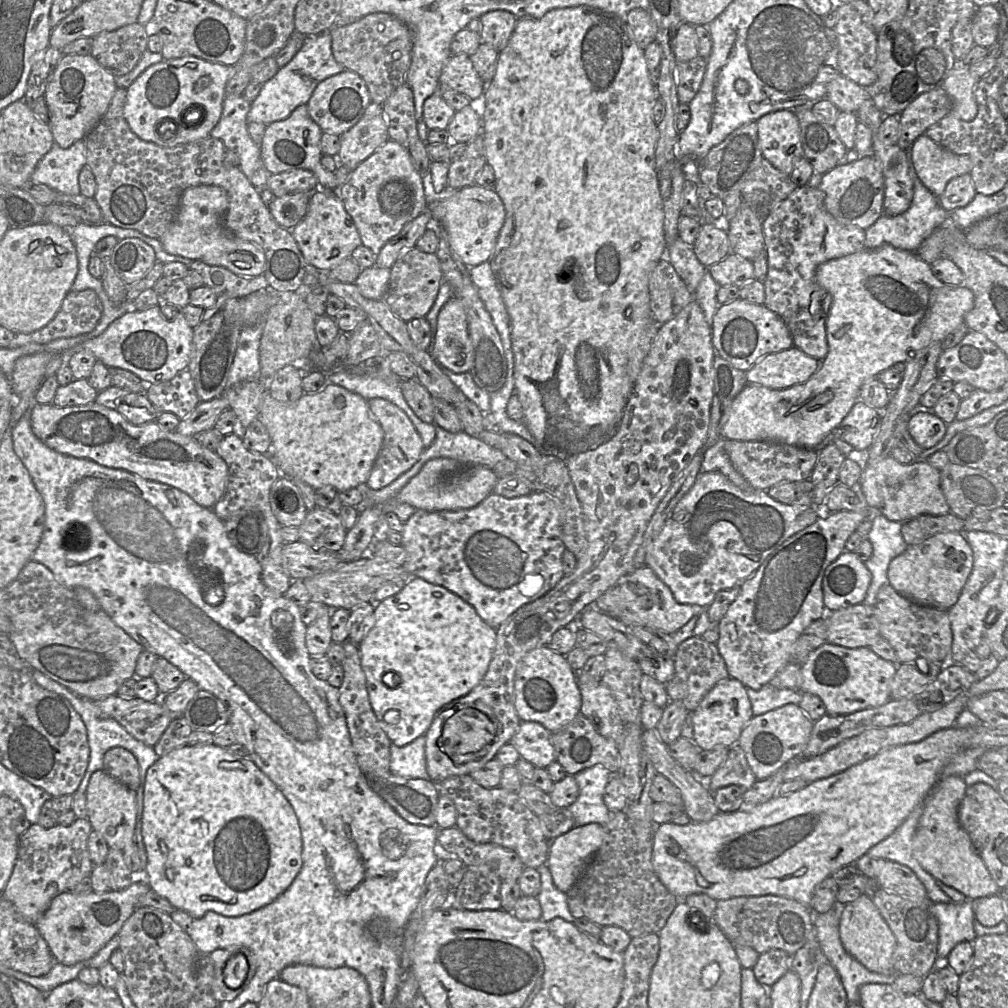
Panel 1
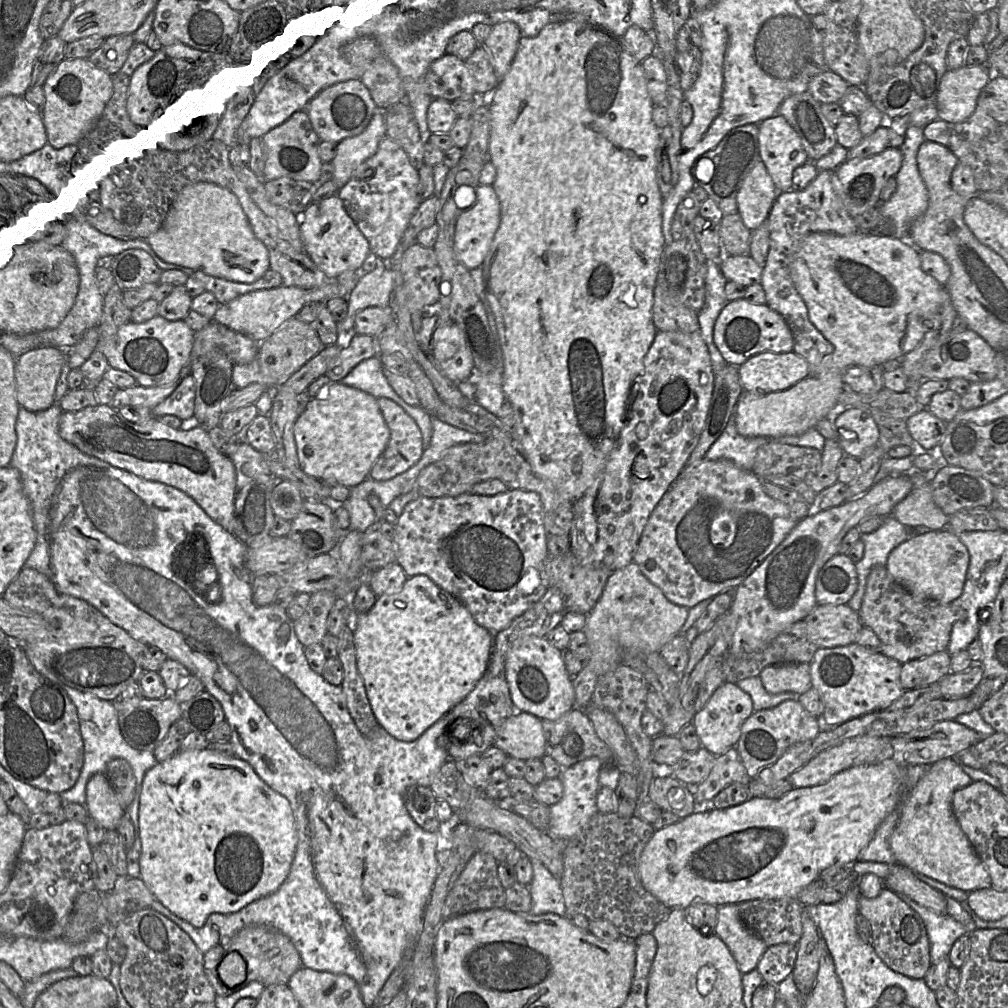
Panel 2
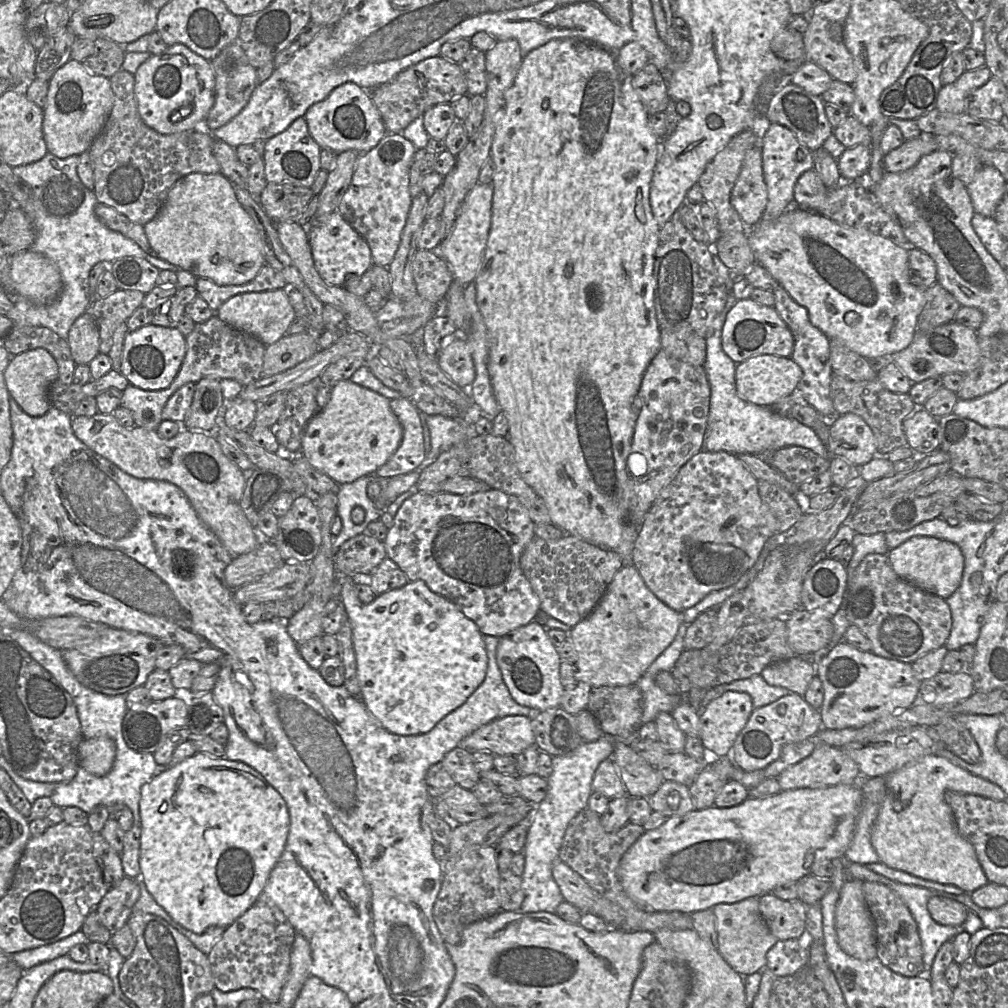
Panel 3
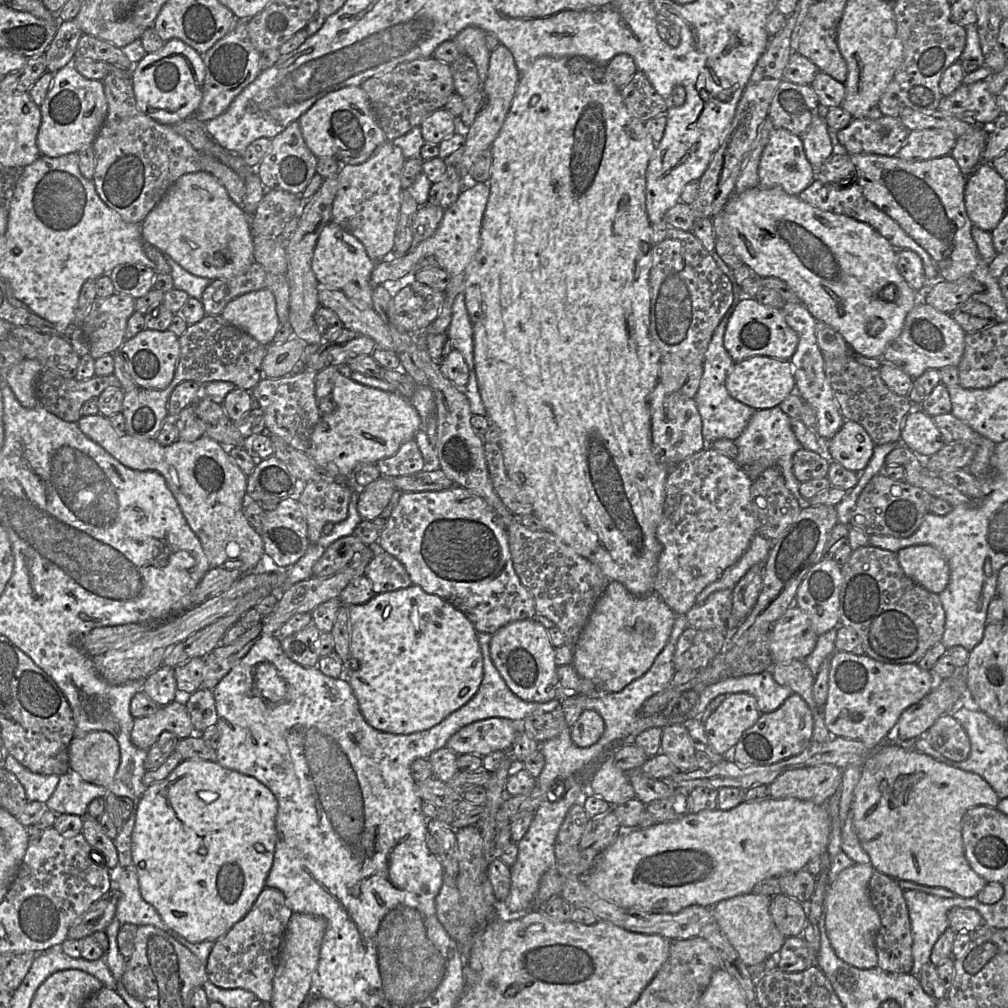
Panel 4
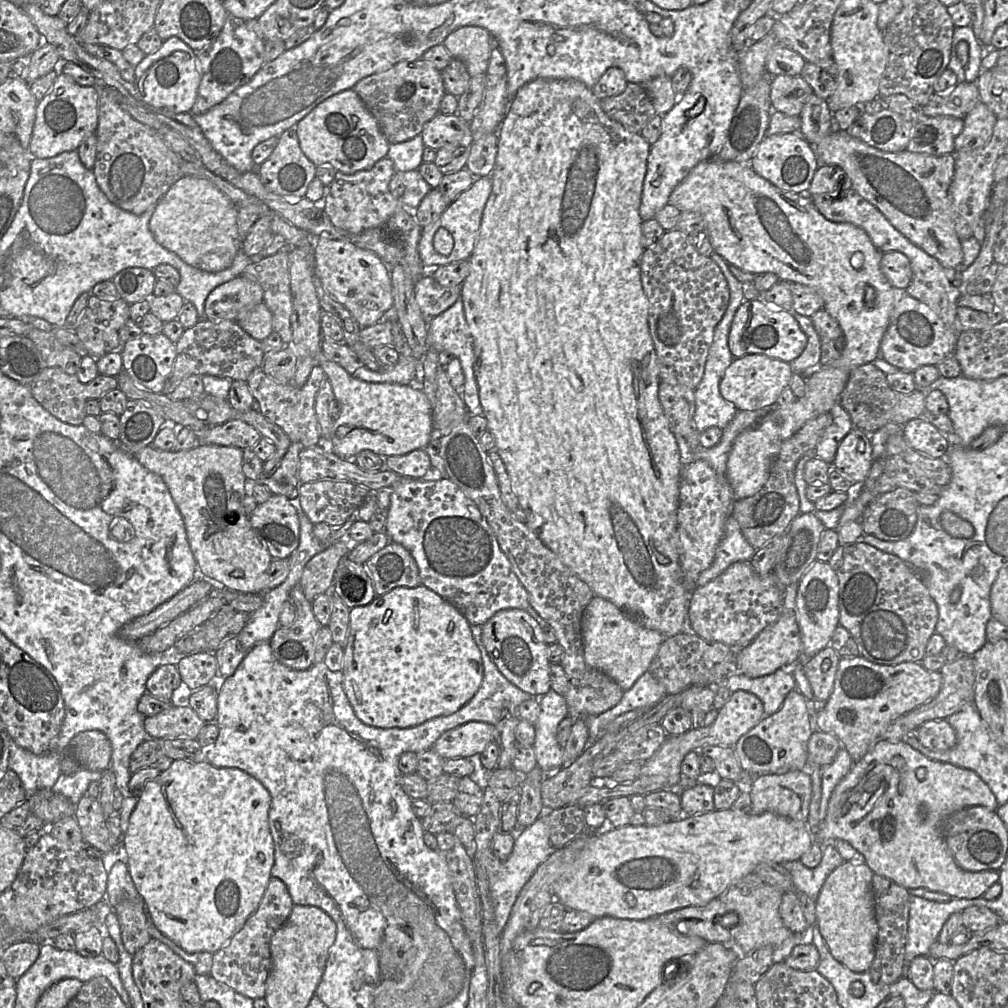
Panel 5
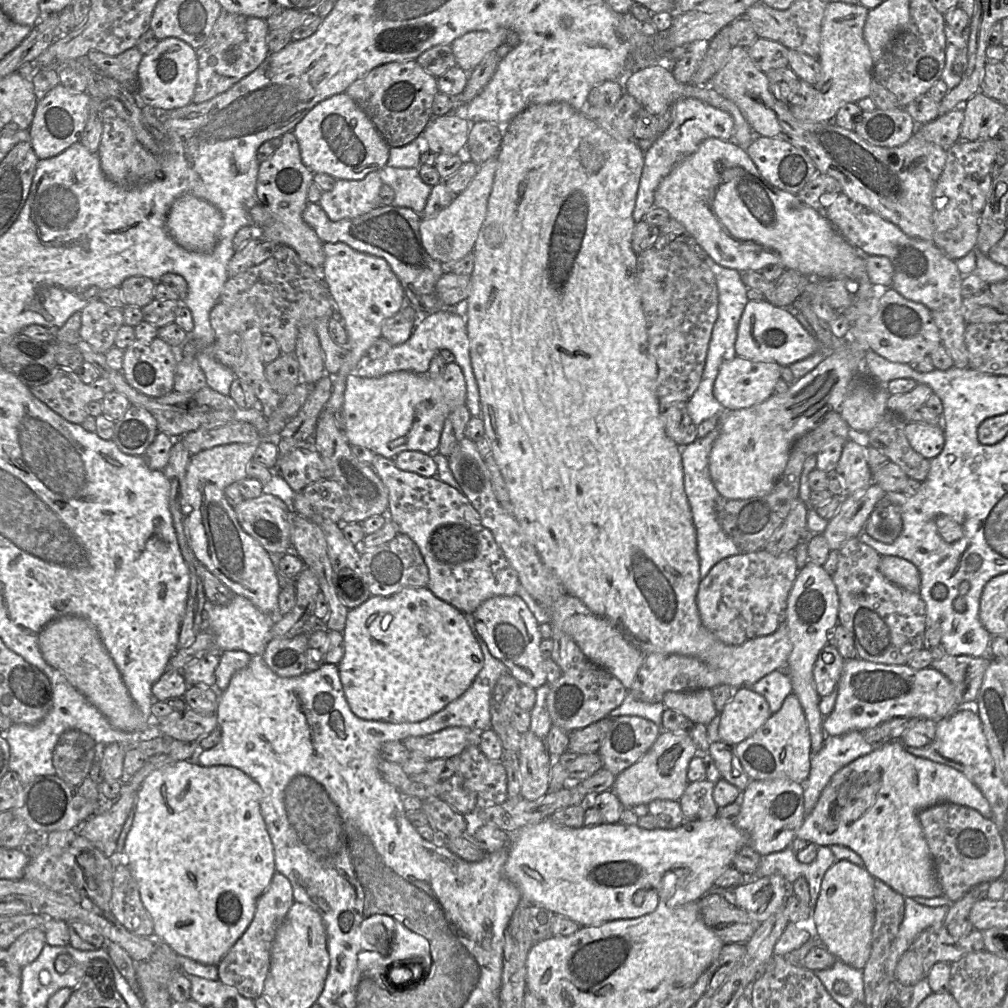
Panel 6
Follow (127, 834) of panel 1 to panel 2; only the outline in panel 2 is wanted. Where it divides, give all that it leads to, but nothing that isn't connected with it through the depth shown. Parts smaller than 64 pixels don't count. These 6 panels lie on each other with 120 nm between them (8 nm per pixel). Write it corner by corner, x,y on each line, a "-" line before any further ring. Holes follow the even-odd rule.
94,774
86,785
86,809
106,830
117,829
125,810
120,806
117,794
106,774

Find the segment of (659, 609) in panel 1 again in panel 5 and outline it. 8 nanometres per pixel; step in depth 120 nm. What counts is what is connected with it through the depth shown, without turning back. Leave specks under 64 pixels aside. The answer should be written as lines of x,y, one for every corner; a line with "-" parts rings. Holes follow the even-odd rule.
594,596
584,609
582,622
584,660
586,664
611,677
624,691
648,671
665,637
646,628
611,601

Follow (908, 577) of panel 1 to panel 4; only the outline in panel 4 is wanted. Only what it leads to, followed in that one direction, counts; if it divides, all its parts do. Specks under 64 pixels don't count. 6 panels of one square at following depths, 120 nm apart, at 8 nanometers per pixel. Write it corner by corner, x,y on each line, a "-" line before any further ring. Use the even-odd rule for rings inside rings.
916,545
897,552
905,574
929,592
940,594
948,585
950,569
943,555
930,545

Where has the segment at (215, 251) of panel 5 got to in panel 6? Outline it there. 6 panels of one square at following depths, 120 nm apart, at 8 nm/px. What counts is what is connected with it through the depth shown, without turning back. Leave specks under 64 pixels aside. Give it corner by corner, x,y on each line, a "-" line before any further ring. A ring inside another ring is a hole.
189,194
172,203
166,218
169,236
182,248
197,253
214,249
222,225
223,217
215,206

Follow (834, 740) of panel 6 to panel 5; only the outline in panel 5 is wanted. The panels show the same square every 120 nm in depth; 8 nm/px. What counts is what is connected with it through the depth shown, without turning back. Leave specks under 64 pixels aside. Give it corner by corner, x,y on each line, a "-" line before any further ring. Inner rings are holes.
842,746
834,760
821,767
821,802
819,808
821,822
826,816
828,802
835,786
849,772
854,763
846,748

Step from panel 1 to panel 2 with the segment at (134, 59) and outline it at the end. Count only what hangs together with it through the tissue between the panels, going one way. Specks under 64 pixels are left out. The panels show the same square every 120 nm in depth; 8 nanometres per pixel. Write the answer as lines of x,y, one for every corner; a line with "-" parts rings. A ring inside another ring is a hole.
132,34
110,36
92,53
88,61
109,75
120,72
131,47
135,44

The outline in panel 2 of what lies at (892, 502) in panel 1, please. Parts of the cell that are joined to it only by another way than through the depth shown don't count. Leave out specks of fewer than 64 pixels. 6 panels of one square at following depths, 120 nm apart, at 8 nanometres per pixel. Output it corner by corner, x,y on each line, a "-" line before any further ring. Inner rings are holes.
935,469
934,471
913,470
907,474
902,474
909,475
913,483
913,488
911,492
895,506
891,516
910,529
914,529
916,527
927,527
930,530
941,530
949,526
949,516
947,516
935,504
931,492
931,481
933,480
935,473
938,470
939,469

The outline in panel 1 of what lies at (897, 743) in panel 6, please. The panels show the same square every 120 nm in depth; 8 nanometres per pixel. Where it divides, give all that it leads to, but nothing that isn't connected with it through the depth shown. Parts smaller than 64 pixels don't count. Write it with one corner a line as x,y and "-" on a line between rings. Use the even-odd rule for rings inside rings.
956,775
942,777
935,785
922,802
924,809
912,839
912,853
936,880
958,890
968,900
975,900
1000,894
1000,888
958,820
958,806
966,788
964,778

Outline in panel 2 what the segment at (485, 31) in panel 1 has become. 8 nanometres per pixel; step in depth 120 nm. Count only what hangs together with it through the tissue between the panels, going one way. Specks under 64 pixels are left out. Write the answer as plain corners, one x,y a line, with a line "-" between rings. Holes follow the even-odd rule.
511,21
491,26
489,35
482,46
489,53
498,81
509,71
521,36
519,27

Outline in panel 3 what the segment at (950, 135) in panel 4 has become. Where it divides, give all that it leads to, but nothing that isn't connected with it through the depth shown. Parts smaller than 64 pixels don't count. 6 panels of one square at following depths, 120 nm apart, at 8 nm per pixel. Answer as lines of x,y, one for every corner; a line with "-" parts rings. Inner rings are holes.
921,134
917,138
905,141
901,146
884,155
884,171
900,173
909,170
922,156
937,149
939,149
939,145
934,139
934,135

